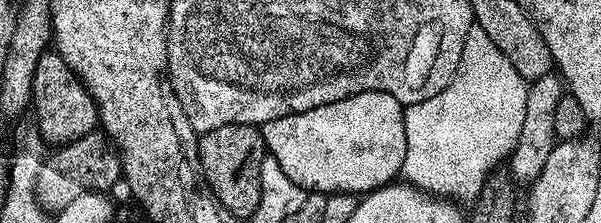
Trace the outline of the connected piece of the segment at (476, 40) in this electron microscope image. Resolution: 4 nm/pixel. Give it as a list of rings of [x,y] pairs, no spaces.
[[[478,24],[468,31],[468,39],[464,39],[464,47],[468,47],[468,57],[482,57],[482,71],[494,67],[496,75],[508,75],[516,87],[516,97],[442,97],[432,95],[432,99],[424,99],[415,105],[407,105],[404,109],[404,135],[406,136],[406,154],[402,164],[401,176],[409,184],[436,197],[445,197],[455,203],[477,202],[486,185],[486,178],[499,168],[498,165],[507,160],[518,146],[518,140],[524,127],[524,105],[528,103],[528,82],[526,78],[512,67],[508,55],[500,51]]]

